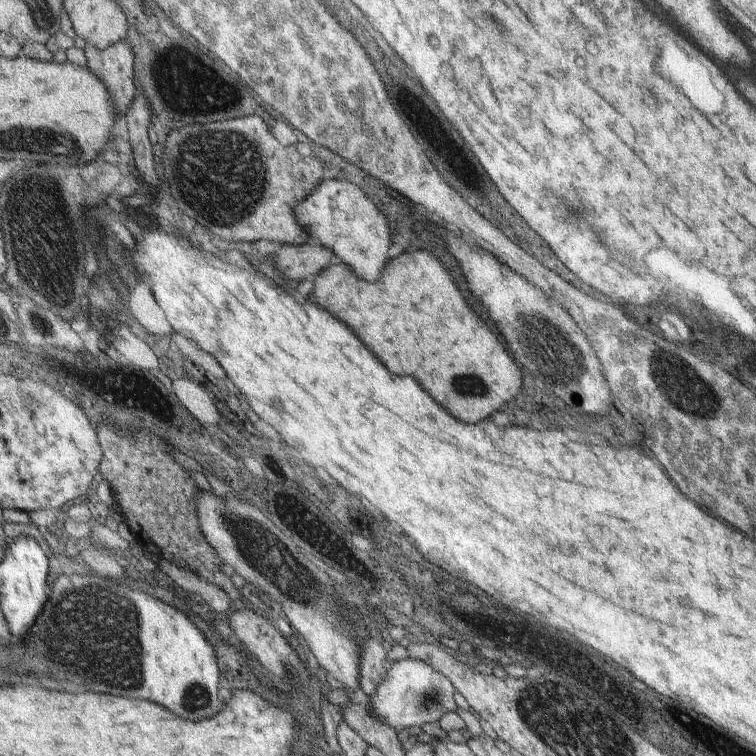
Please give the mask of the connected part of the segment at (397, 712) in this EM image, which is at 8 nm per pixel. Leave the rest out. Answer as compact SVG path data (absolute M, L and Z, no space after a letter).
M403 659L389 664L385 677L369 698L369 712L397 733L402 732L412 726L439 721L446 712L456 711L454 690L452 682L435 668L416 659Z

